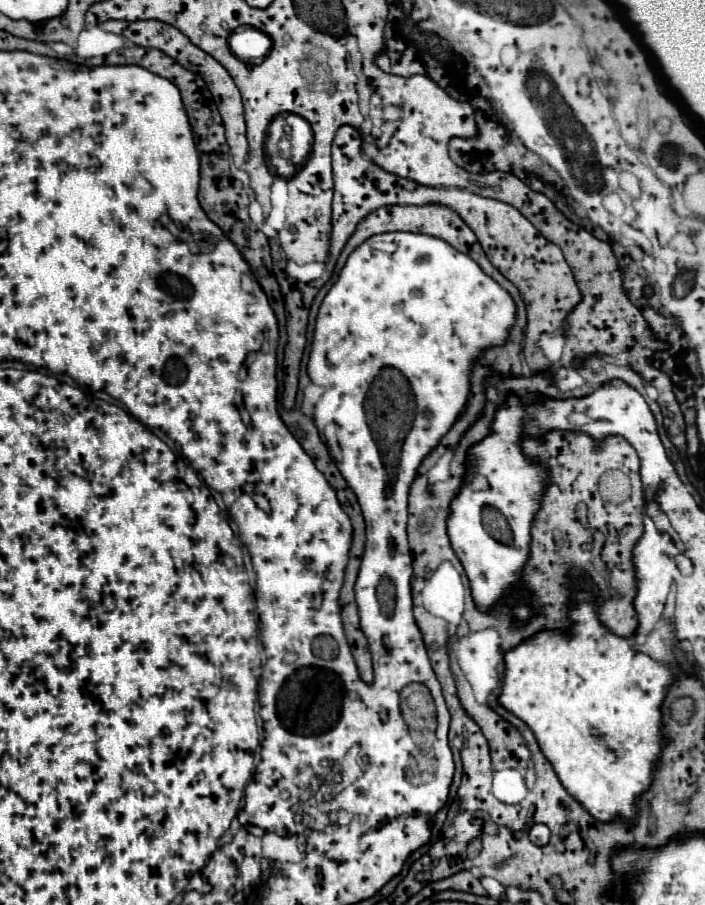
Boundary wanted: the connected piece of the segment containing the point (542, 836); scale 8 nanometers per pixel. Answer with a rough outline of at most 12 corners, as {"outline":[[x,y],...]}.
{"outline":[[546,825],[530,829],[530,841],[534,845],[546,845],[550,829]]}

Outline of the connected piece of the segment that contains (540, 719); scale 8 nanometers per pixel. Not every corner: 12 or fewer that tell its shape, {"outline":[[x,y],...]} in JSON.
{"outline":[[596,621],[504,655],[500,703],[598,821],[632,823],[666,667]]}

